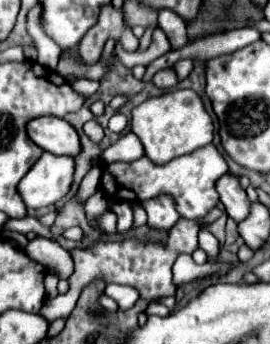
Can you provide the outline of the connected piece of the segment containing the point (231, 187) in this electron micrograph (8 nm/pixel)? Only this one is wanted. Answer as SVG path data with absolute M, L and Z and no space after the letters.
M230 173L220 177L218 183L216 183L216 189L220 193L220 201L226 207L228 217L232 217L236 223L240 223L240 221L244 221L250 215L250 205L252 203L248 199L246 191L240 187L238 177L234 177Z

